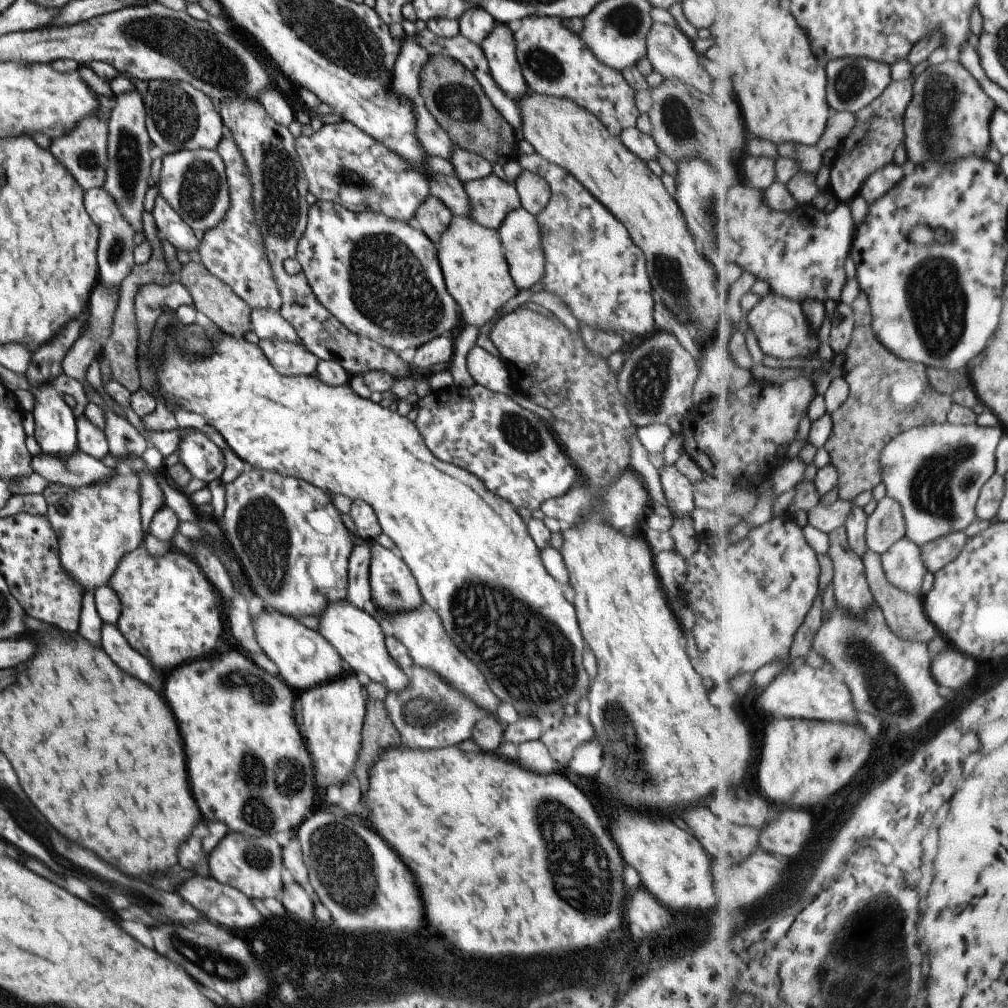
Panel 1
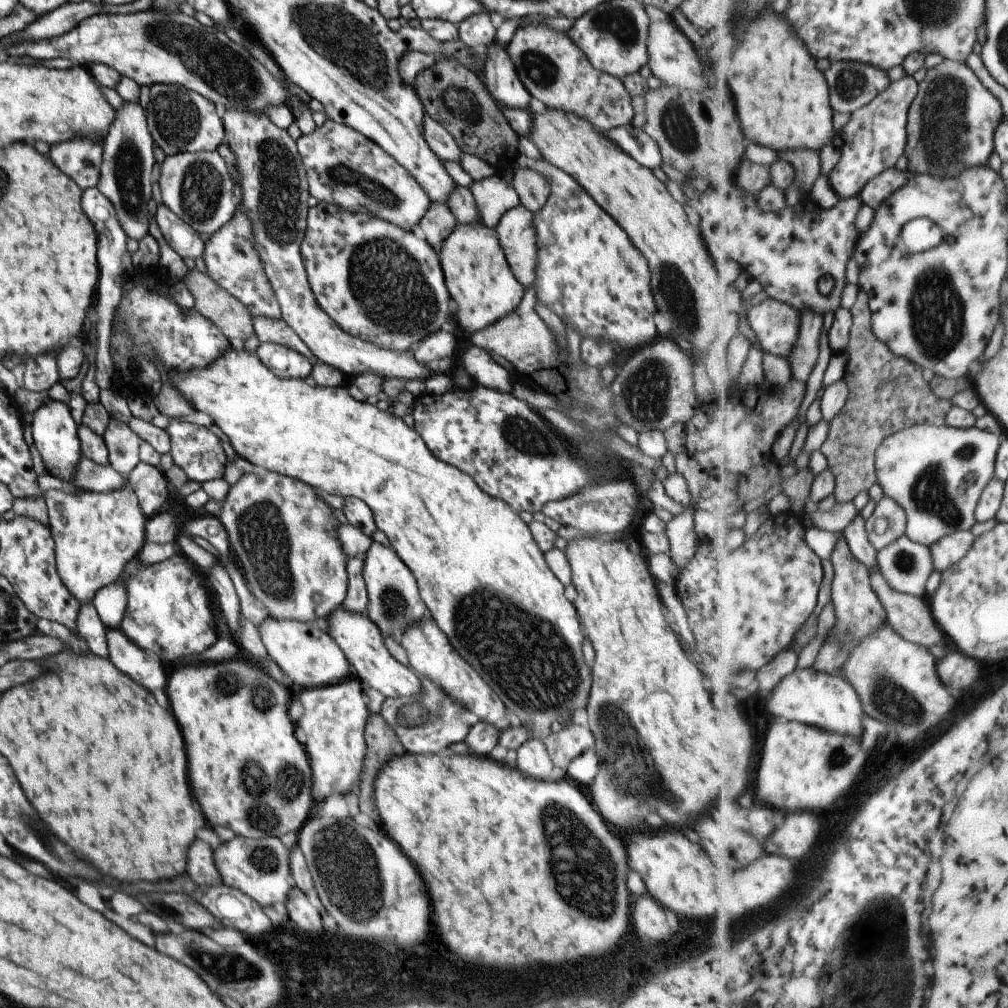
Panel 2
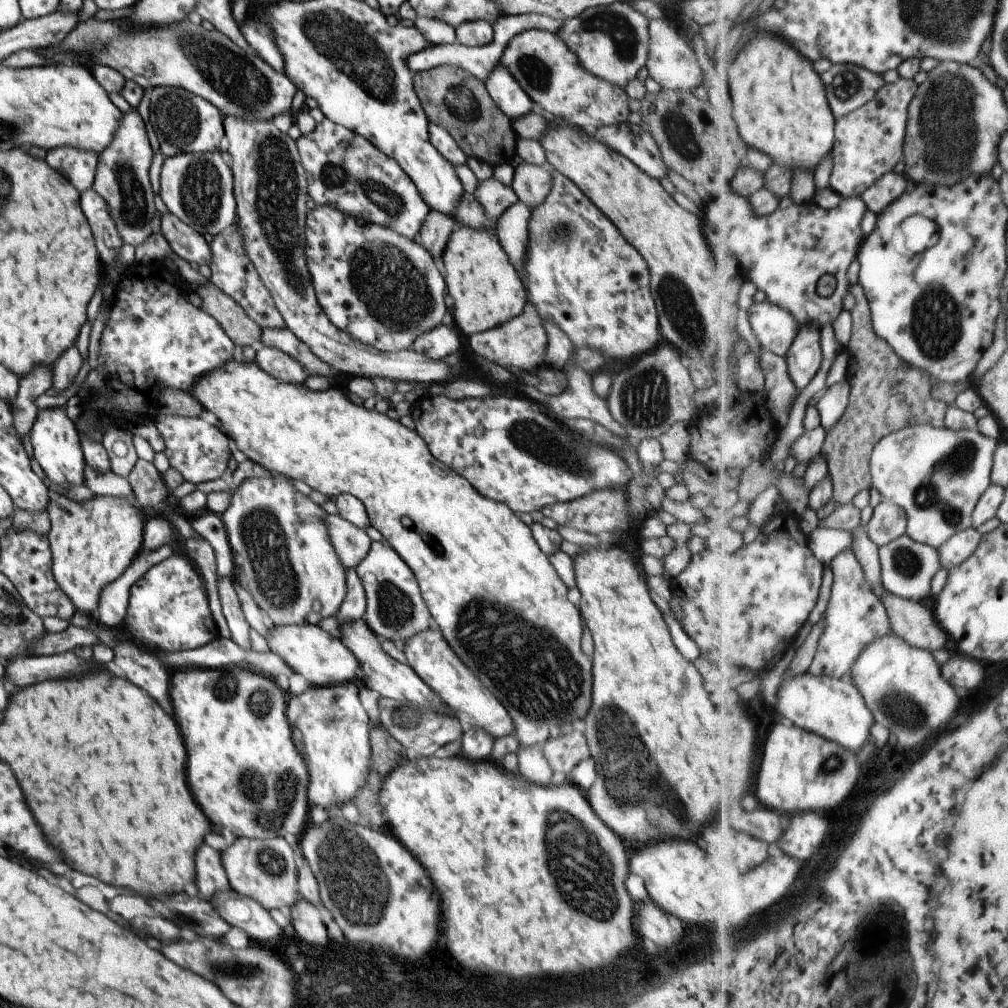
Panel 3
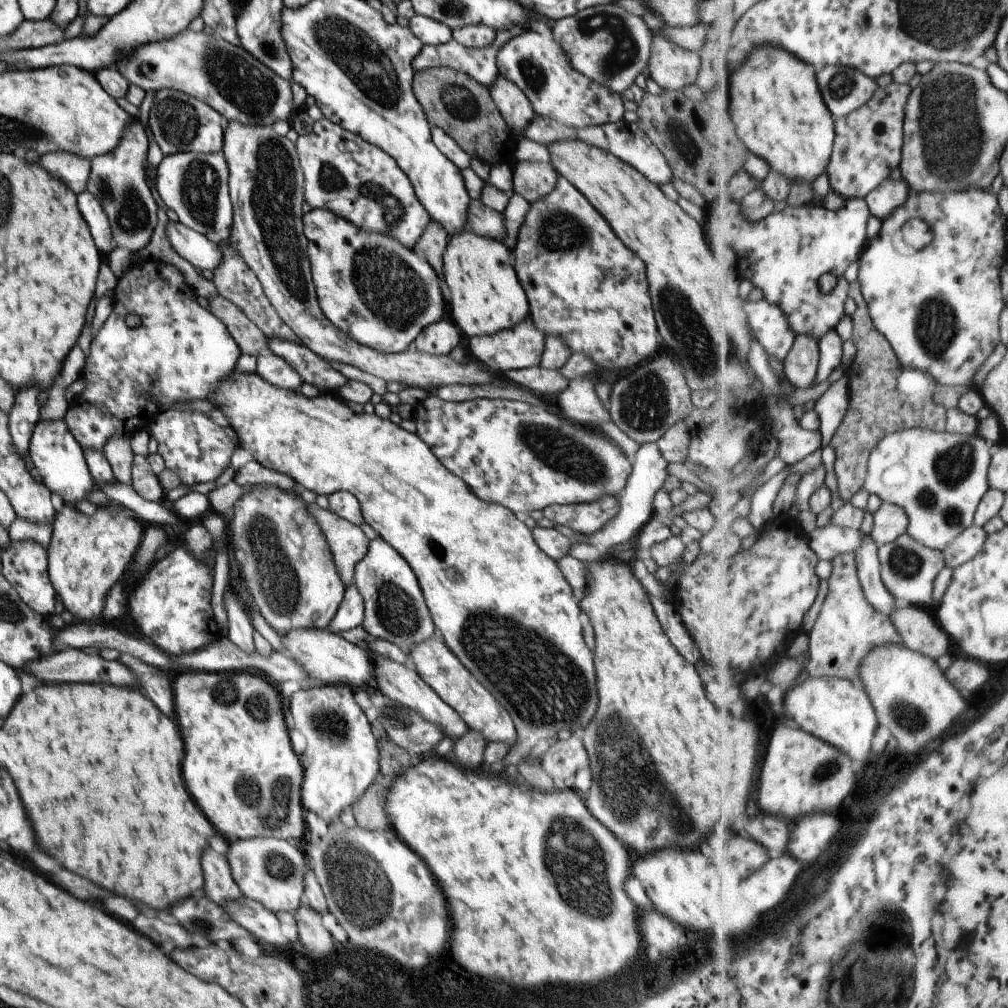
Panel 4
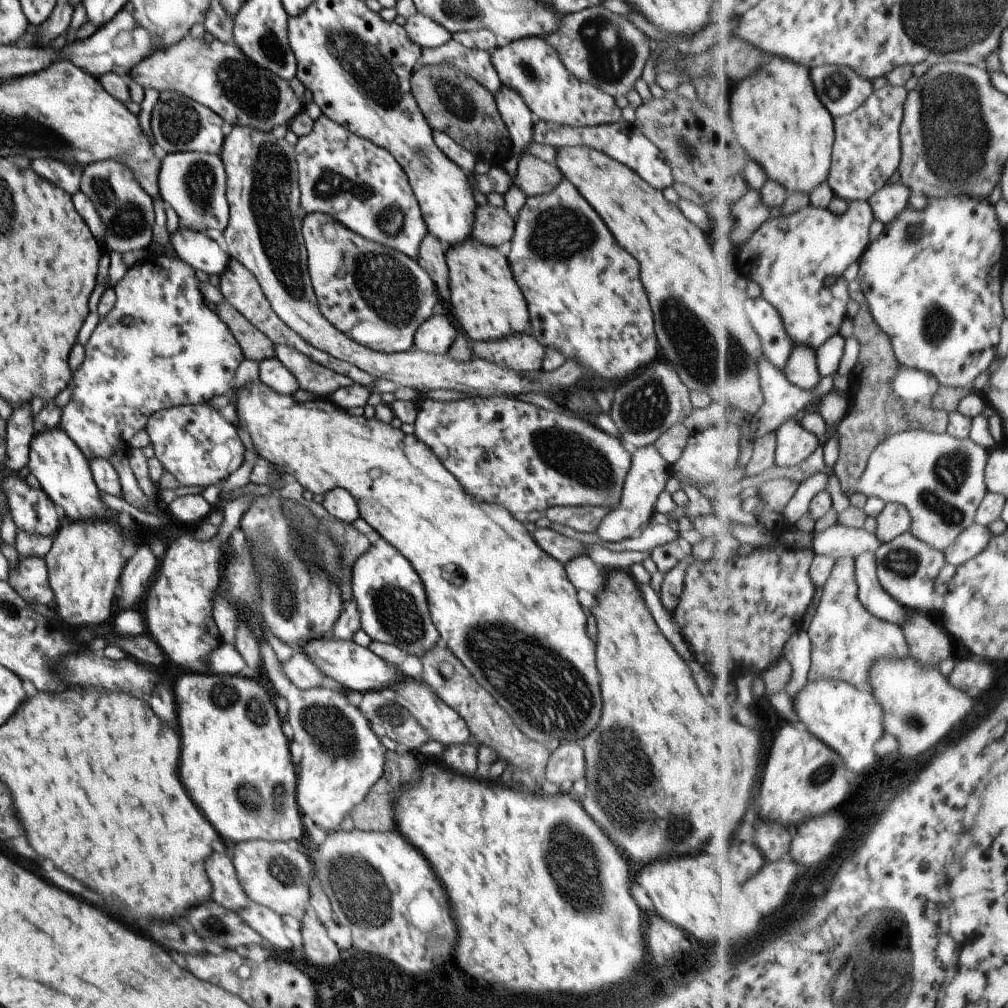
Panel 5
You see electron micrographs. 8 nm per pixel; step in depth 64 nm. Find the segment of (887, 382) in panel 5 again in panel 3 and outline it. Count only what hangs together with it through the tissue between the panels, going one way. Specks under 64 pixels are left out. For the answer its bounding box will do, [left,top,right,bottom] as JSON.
[822,281,950,505]

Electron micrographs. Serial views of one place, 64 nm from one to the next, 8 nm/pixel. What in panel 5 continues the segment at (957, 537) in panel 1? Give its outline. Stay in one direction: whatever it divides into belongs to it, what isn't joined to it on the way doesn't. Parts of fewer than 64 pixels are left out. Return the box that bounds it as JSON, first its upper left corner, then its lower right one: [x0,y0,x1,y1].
[945,522,994,567]

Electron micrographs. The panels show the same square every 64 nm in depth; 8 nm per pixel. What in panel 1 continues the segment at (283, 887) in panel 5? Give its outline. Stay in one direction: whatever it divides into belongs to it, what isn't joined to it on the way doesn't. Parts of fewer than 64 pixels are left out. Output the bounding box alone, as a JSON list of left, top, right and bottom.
[207,832,281,898]

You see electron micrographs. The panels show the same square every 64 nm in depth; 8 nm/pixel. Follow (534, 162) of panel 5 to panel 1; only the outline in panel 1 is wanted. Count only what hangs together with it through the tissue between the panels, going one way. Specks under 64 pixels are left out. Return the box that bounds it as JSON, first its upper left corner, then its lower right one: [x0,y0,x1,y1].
[513,171,550,216]

